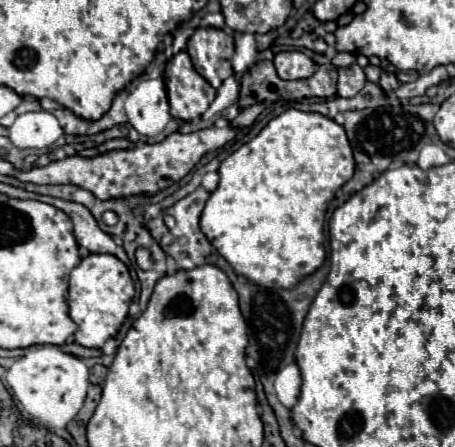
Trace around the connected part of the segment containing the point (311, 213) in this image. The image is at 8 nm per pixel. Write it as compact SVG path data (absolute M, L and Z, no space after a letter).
M286 109L250 143L220 163L220 183L202 209L200 229L238 275L262 287L292 289L324 263L324 219L336 191L354 175L354 157L342 125L320 113Z

